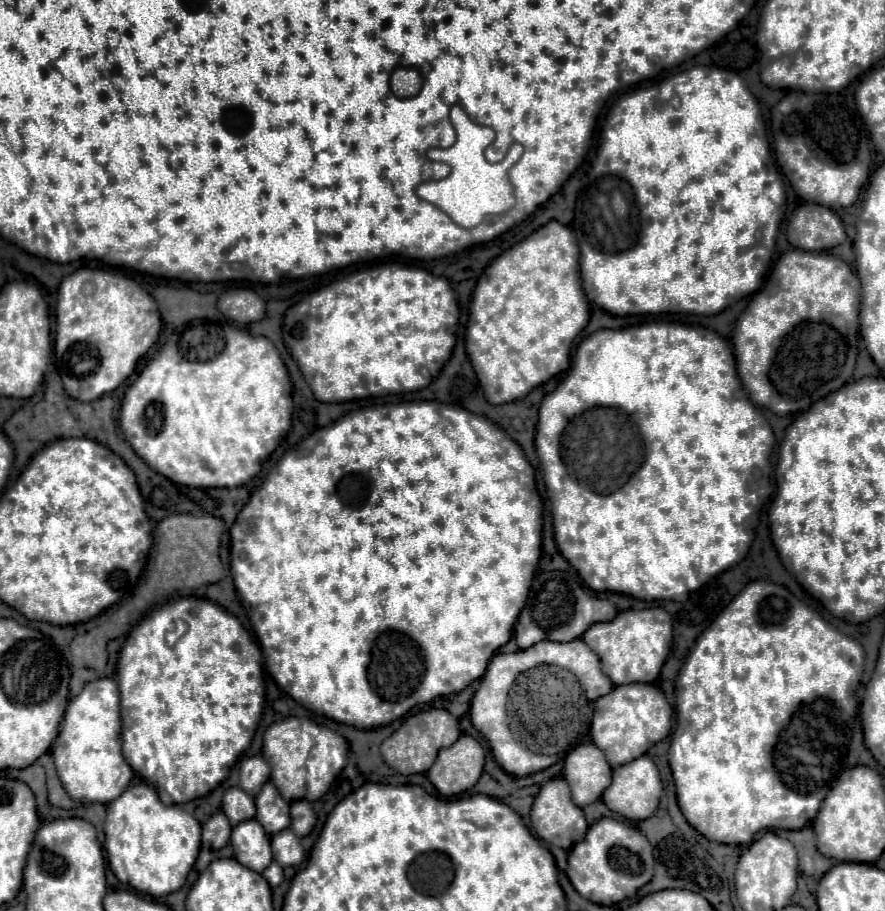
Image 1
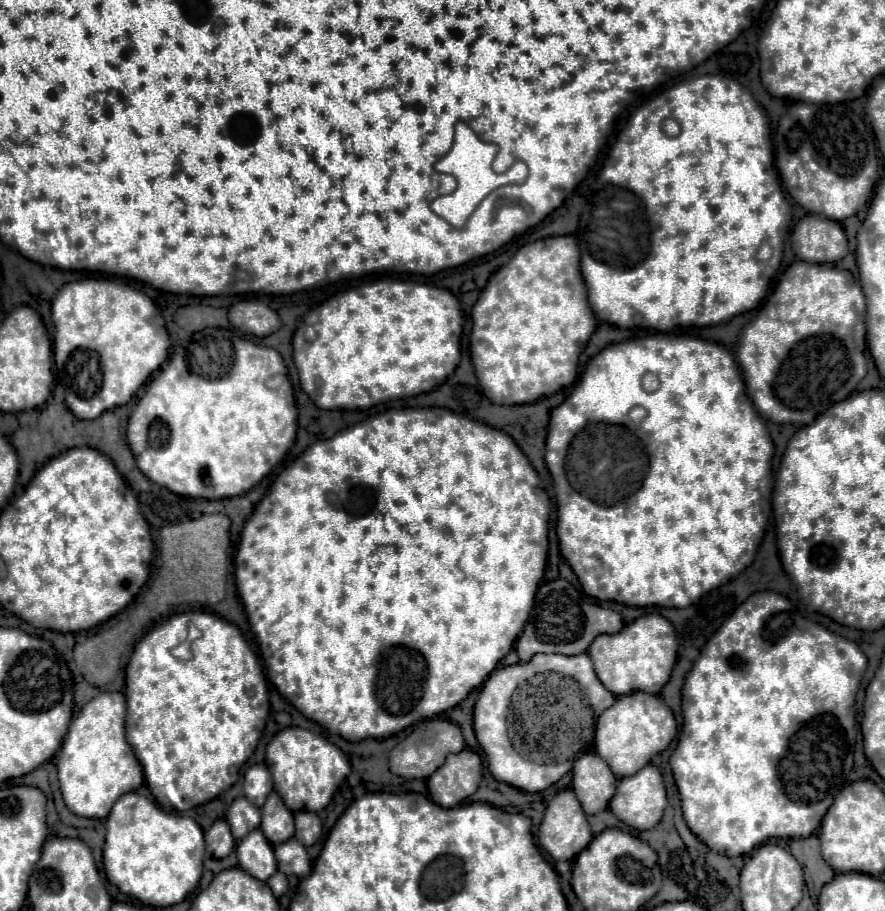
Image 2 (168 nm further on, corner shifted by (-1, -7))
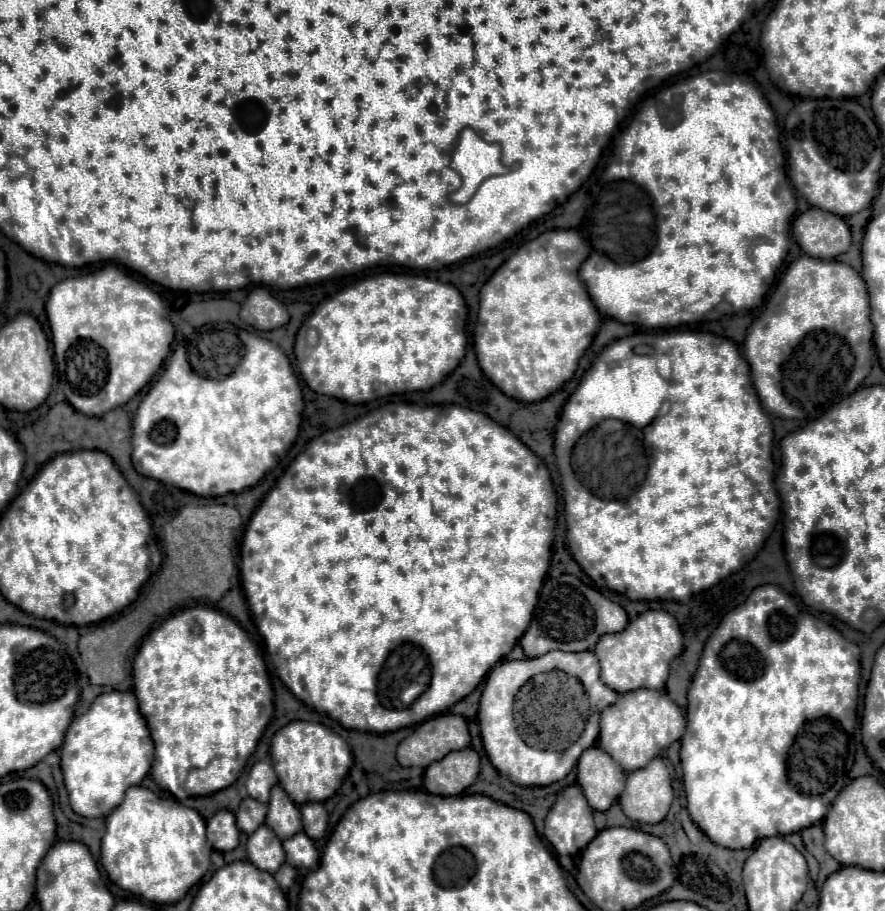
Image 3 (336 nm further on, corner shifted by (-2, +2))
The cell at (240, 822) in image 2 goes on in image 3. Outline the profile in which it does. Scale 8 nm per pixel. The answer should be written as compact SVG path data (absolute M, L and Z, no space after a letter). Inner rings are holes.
M244 799L240 803L240 809L236 811L236 825L240 831L244 833L252 833L256 831L256 827L260 827L266 819L266 811L268 811L268 805L264 803L256 803L256 799Z

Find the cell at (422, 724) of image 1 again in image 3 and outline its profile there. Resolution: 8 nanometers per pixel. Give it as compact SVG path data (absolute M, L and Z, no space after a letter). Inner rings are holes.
M444 713L426 719L418 729L406 737L396 751L402 767L428 767L444 755L470 745L470 733L462 715Z

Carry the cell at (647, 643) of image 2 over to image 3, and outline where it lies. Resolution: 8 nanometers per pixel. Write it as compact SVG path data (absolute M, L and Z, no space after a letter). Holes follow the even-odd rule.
M646 611L620 633L602 635L594 653L602 667L602 679L616 693L628 693L640 687L664 689L670 661L682 653L684 641L676 619L666 611Z

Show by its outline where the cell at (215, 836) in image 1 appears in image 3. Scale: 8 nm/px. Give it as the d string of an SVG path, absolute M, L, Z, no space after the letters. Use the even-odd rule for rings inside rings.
M228 809L218 811L208 823L206 823L206 835L210 845L216 851L232 851L236 849L238 841L240 841L240 831L236 827L236 819L234 813Z

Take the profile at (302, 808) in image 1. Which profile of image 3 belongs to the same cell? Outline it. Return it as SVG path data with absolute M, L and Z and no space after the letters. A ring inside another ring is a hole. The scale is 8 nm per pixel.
M306 803L300 807L302 811L302 823L304 823L304 833L310 839L320 839L326 833L328 827L328 813L322 803Z

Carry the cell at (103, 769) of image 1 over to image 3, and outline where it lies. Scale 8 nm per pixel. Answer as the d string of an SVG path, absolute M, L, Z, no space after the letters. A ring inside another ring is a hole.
M132 691L98 695L92 707L72 721L60 749L60 767L70 795L70 807L84 817L106 817L122 803L128 787L144 781L152 765L152 755L150 729L144 715L140 715L136 695Z

